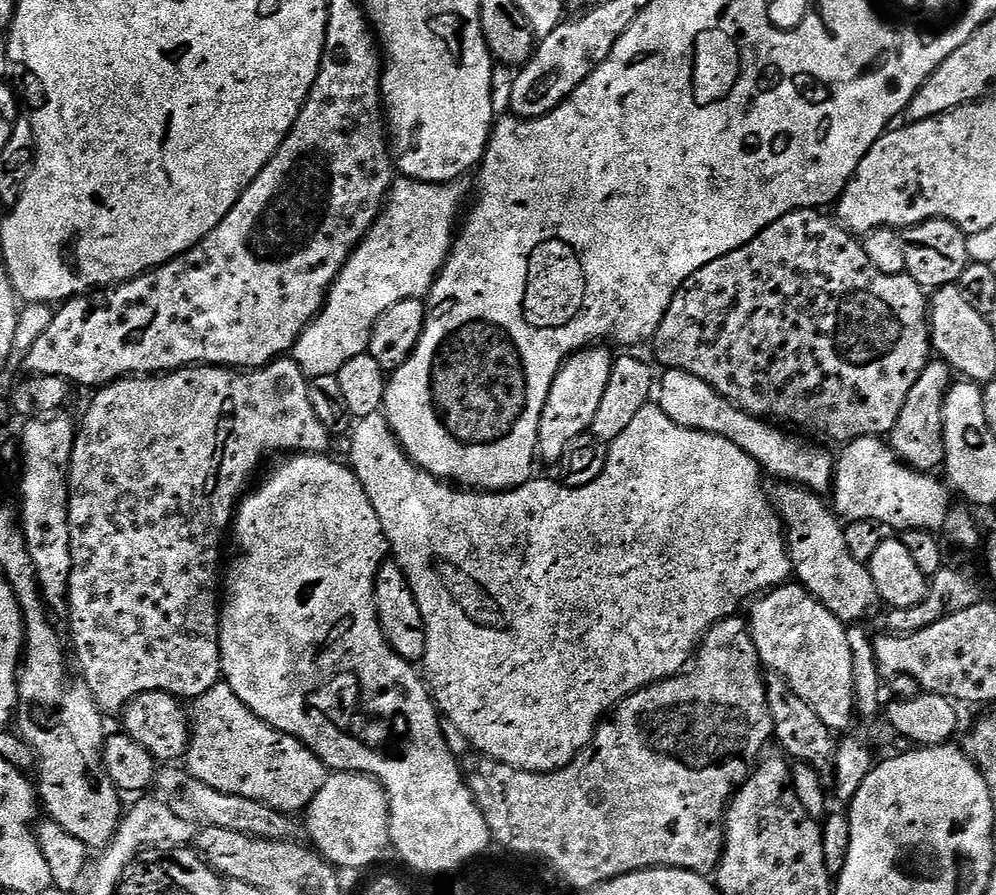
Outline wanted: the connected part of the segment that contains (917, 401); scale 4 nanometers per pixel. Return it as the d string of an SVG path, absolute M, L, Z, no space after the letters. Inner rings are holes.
M929 359L927 366L918 374L918 382L906 394L906 402L902 405L902 414L898 414L898 422L890 433L890 443L896 456L909 468L935 473L944 462L944 423L942 410L944 399L954 383L954 373L943 360Z

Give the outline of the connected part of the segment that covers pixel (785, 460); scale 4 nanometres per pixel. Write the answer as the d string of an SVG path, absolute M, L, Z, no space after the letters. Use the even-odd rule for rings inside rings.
M669 368L663 375L664 377L661 380L659 377L658 380L658 403L666 418L678 422L678 426L683 428L709 432L734 442L734 446L754 458L769 477L777 476L777 481L803 486L815 494L824 494L831 489L834 479L834 456L826 449L807 448L806 445L800 444L799 435L767 419L743 412L738 405L722 398L706 382L702 382L702 378L686 374L686 370Z

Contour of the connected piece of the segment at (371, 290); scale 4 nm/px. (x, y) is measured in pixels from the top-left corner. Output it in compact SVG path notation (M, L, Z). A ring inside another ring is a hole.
M393 179L386 203L381 207L376 220L373 221L360 244L352 249L348 261L344 263L336 280L329 286L320 312L304 327L304 332L292 348L291 359L295 360L305 376L309 378L335 376L336 371L346 366L350 358L358 358L367 353L374 322L378 322L378 318L382 318L382 314L386 314L390 306L398 302L427 297L432 283L436 281L436 275L444 269L448 254L452 250L454 229L465 207L462 185L463 183L460 182L427 184L421 180Z

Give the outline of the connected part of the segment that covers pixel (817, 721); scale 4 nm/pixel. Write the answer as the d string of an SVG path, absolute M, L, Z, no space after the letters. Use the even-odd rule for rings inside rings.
M769 679L764 685L764 693L772 719L774 740L781 744L777 745L784 755L801 764L809 764L821 774L831 773L836 766L838 743L832 729L826 726L826 722L822 722L822 718L818 718L818 714L814 714L814 710L810 710L810 706L806 706L806 702L802 702L802 698L798 698L798 694L794 694L794 690L790 690L785 680Z

